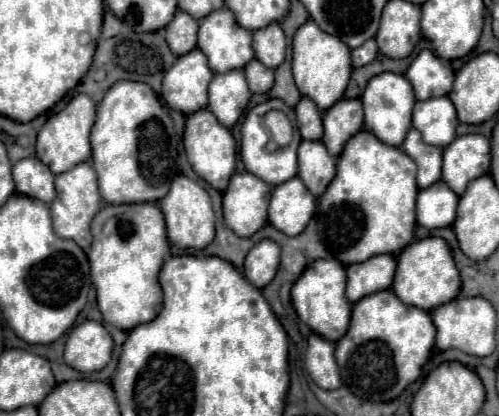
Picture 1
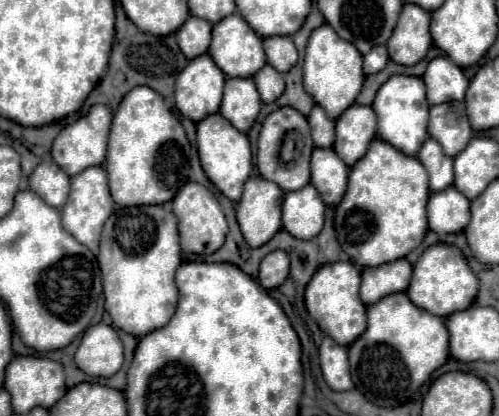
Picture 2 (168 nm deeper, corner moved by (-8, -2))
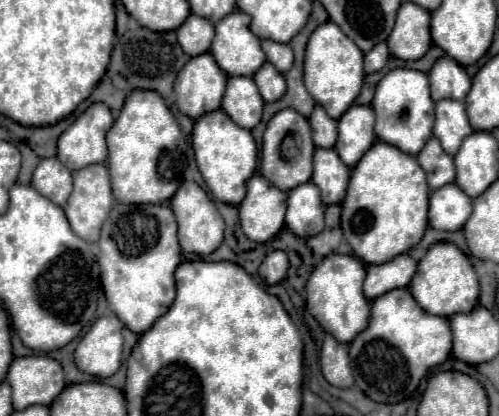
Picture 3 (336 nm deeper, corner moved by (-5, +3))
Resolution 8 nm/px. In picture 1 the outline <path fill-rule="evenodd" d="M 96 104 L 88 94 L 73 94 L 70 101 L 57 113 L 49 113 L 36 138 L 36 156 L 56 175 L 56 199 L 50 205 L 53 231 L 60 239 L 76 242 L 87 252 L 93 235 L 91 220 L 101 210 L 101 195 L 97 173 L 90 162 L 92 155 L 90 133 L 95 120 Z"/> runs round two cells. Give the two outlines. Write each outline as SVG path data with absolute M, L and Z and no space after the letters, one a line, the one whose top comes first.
M73 94L70 101L57 113L49 113L36 138L36 156L53 174L68 172L71 168L90 161L92 155L90 133L95 120L96 104L88 94Z
M90 161L77 164L68 172L57 174L54 185L56 199L50 205L53 231L60 239L69 239L76 242L87 252L91 246L93 235L90 230L91 220L101 210L101 195L98 187L97 173Z

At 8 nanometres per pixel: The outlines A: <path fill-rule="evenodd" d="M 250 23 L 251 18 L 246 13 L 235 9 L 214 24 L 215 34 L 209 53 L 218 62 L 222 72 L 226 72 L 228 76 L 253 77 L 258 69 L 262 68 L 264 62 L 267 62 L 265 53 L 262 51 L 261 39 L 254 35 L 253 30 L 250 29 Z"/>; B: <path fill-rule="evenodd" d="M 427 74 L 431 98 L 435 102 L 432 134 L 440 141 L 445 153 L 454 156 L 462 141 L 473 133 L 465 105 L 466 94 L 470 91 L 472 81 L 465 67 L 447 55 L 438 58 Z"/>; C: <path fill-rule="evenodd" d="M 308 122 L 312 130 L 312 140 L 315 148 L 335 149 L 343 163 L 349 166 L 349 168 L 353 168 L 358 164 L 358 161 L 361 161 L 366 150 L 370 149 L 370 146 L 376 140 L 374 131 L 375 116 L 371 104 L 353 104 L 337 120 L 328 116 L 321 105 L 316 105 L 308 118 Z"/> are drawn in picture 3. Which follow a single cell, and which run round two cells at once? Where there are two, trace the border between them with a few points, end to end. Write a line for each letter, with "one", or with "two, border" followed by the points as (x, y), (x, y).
A: one
B: two, border (464, 100), (441, 98), (435, 102)
C: two, border (337, 120), (336, 139), (333, 148)

